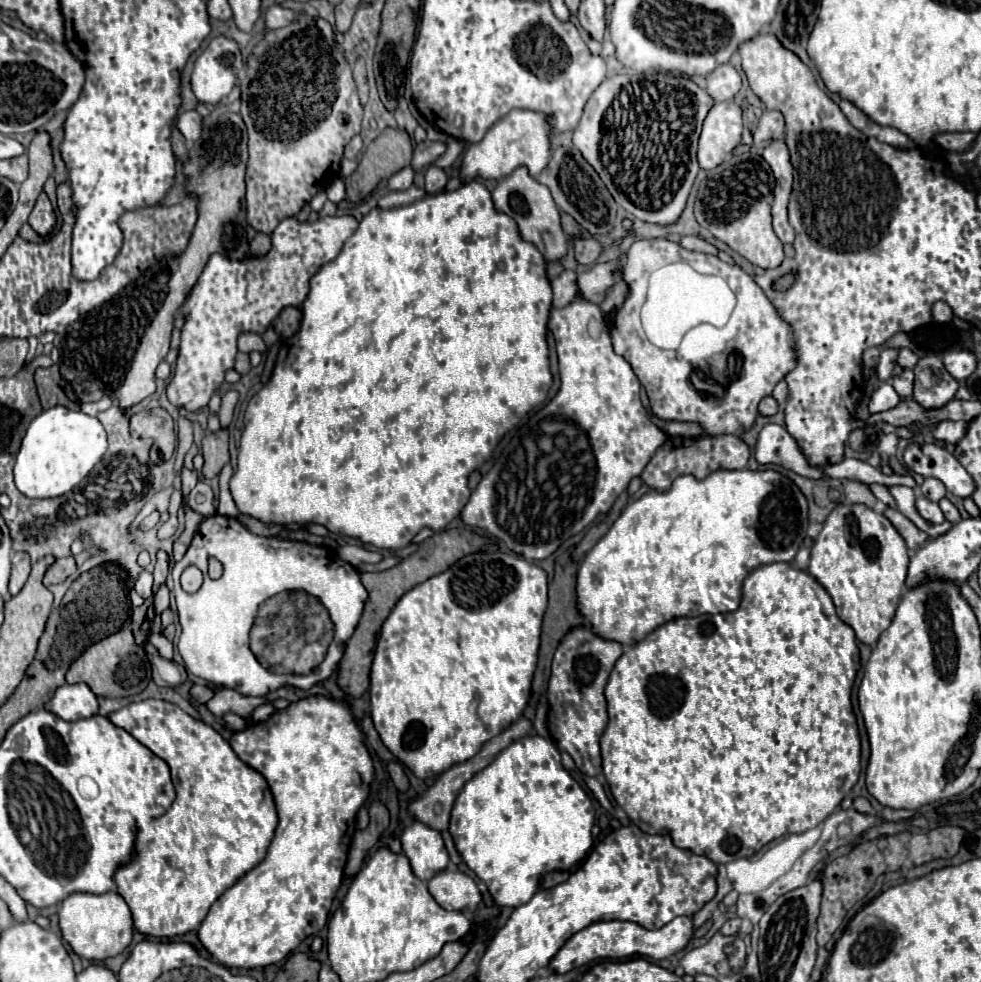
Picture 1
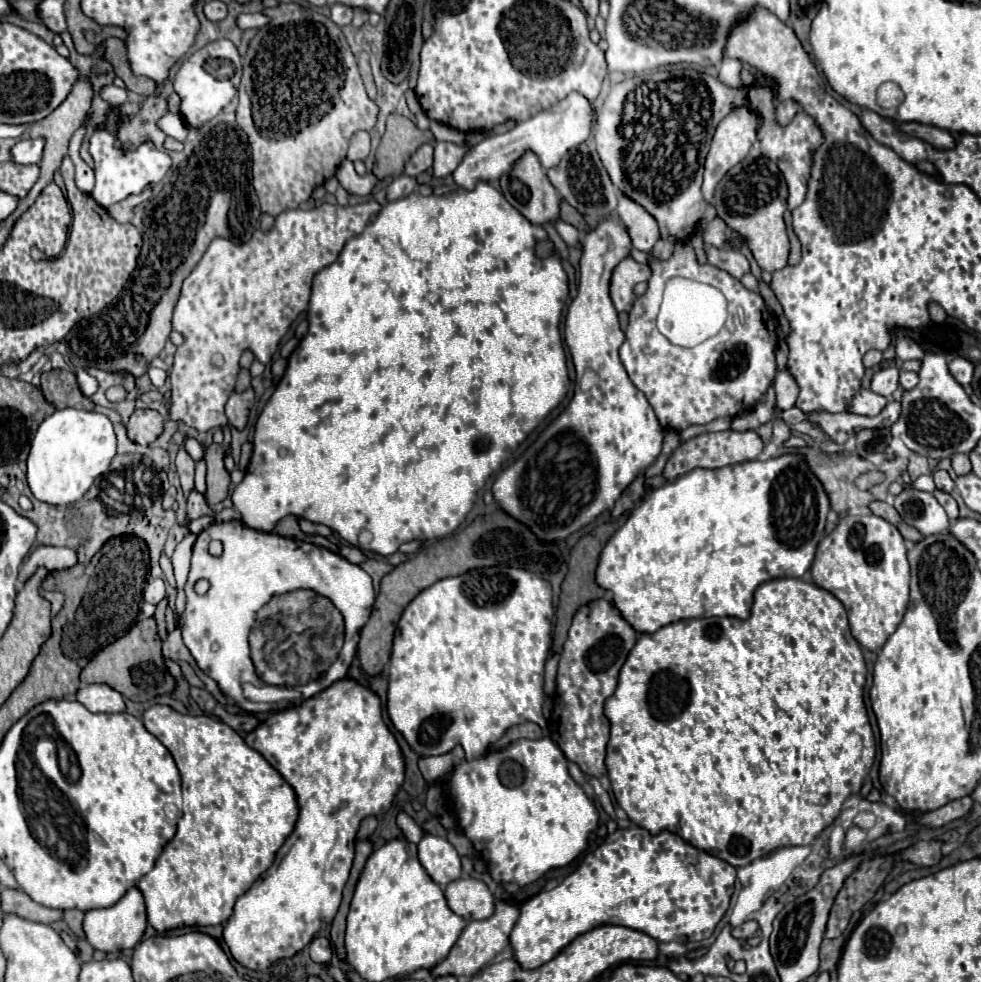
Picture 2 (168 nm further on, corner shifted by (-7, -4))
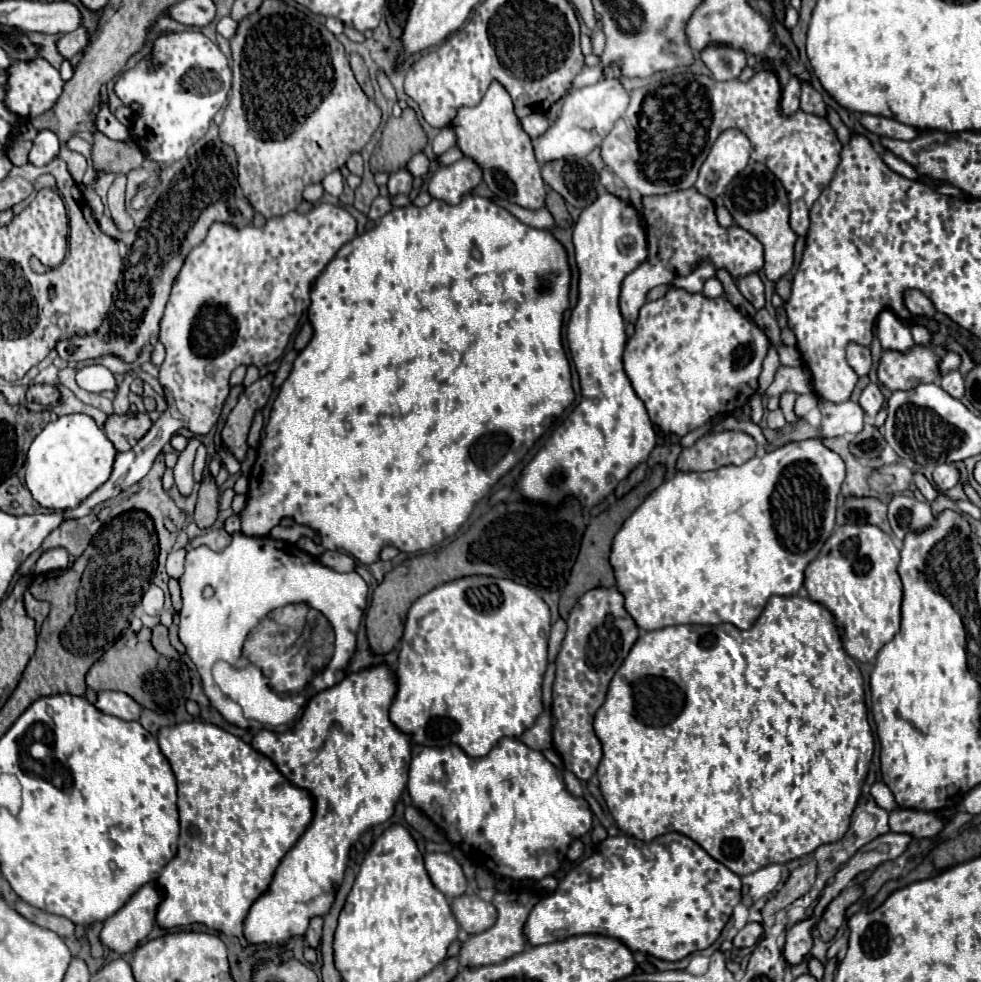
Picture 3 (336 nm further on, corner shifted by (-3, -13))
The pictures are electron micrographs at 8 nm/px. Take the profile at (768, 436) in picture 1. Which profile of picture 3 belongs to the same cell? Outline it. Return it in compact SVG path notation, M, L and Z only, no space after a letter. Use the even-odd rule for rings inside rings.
M780 408L768 412L768 428L772 428L772 430L782 430L784 424L786 424L786 420L784 420L784 414L782 414Z

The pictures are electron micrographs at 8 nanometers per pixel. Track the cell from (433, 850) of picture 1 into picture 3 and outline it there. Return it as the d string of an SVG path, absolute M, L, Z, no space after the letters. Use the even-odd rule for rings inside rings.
M430 852L424 856L426 870L430 874L432 884L446 894L448 898L458 898L460 894L466 892L466 876L460 868L460 864L454 860L450 854L440 854L440 852Z

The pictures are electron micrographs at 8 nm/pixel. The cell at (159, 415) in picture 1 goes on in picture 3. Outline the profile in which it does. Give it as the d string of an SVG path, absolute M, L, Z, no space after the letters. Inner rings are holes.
M128 414L128 416L118 416L112 420L112 416L106 418L104 422L104 432L112 440L118 452L126 452L130 446L134 446L152 426L152 420L148 414Z

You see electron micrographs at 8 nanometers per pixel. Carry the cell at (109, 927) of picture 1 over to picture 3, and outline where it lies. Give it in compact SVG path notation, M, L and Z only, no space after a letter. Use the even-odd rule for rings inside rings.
M156 882L142 886L114 916L104 922L102 944L118 954L132 952L152 930L164 894Z

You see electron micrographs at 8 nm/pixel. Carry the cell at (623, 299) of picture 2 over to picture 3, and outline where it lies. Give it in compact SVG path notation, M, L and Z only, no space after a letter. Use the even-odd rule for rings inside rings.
M696 188L676 190L676 194L660 194L660 198L642 198L642 222L650 234L650 256L630 272L622 282L620 312L624 320L636 322L640 306L646 304L650 288L666 284L678 276L688 276L702 260L710 260L716 270L724 268L732 280L760 272L764 266L762 244L744 228L722 228L714 214L714 202L704 198Z

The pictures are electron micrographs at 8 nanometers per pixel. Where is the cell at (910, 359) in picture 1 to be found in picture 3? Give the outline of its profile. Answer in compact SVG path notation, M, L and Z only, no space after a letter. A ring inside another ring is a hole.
M882 310L876 320L876 336L884 350L900 350L906 352L914 346L914 338L910 334L908 322L904 322L896 312Z

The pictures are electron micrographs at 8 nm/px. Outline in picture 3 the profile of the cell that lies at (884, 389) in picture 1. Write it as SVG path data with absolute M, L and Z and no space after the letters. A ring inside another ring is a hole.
M818 394L816 398L818 398L818 408L822 410L822 424L820 424L818 438L788 442L776 450L766 452L762 458L758 456L750 458L742 466L728 464L710 472L680 472L678 470L670 480L660 484L622 524L620 532L614 536L614 544L612 544L614 552L610 554L610 562L616 572L616 586L626 598L626 610L636 620L640 630L658 630L672 624L724 624L724 622L734 624L740 630L748 630L754 624L754 620L762 614L770 596L794 596L800 590L806 566L818 556L820 548L824 546L824 542L828 540L828 536L832 534L836 526L836 498L844 482L844 462L832 462L832 450L824 446L824 440L842 436L846 432L860 432L864 426L864 410L856 402L848 400L848 402L834 404L820 398Z

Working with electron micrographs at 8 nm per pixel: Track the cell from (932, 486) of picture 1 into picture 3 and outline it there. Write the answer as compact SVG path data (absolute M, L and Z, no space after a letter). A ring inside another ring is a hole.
M946 462L946 464L938 464L934 468L934 482L936 486L940 486L942 490L954 488L960 482L960 470L954 462Z

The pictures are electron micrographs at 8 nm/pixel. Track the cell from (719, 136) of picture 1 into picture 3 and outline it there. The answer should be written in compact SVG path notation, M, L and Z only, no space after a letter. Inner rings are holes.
M724 130L700 168L696 180L698 192L712 200L720 196L728 182L748 164L750 150L750 140L740 130Z

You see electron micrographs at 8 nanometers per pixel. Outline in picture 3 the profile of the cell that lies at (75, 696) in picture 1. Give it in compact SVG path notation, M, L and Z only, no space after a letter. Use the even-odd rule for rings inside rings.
M108 690L98 692L96 708L122 720L138 720L142 714L142 706L124 692L108 692Z

